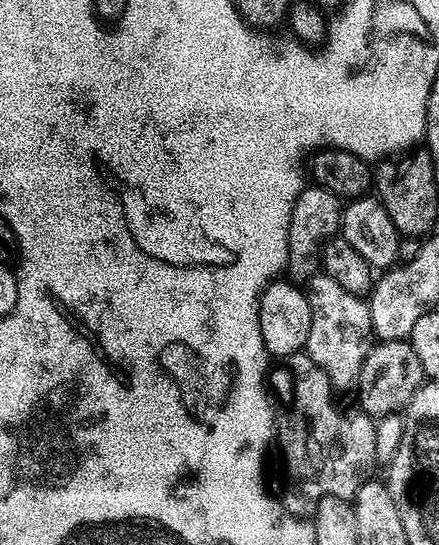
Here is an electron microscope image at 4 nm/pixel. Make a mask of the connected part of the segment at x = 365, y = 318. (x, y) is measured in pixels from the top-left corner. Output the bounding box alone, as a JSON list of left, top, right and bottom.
[305,274,375,389]

